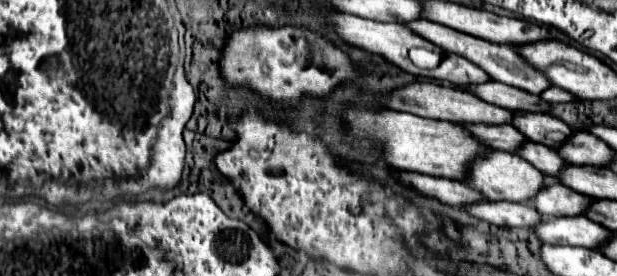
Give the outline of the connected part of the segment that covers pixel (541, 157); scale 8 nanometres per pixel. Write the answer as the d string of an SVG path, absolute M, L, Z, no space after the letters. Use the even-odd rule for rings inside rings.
M525 140L517 152L517 156L521 156L523 160L527 160L529 164L533 164L537 170L541 170L547 176L557 176L557 172L563 168L563 160L559 160L559 156L555 156L555 152L551 152L549 146L545 144L537 144L531 140Z

